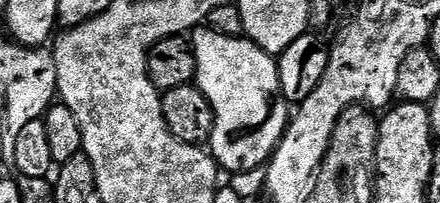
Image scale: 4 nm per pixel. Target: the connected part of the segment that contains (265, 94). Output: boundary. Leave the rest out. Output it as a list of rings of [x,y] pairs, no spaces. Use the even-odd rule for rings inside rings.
[[[209,26],[193,33],[196,58],[196,87],[214,111],[214,129],[208,151],[219,169],[227,173],[261,169],[278,149],[292,115],[291,105],[282,97],[278,62],[249,38],[225,36]]]

